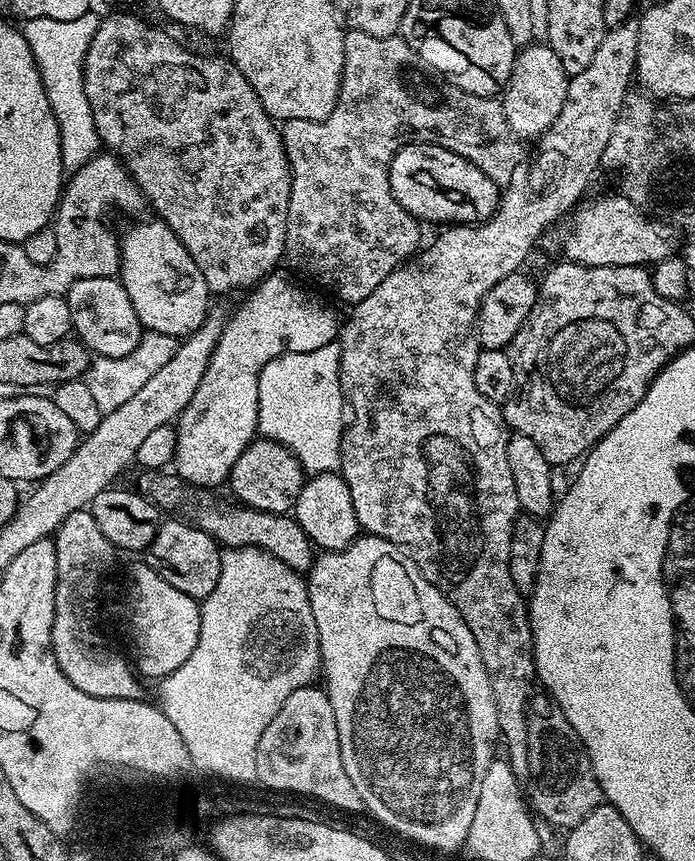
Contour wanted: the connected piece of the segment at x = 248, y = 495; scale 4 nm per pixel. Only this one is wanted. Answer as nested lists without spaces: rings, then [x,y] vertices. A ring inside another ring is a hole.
[[[256,438],[234,463],[226,484],[232,487],[239,503],[245,508],[257,508],[260,512],[288,514],[295,509],[296,499],[306,479],[304,467],[295,454],[277,440]]]

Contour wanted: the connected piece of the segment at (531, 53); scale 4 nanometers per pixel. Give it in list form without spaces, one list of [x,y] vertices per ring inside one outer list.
[[[547,43],[530,45],[525,52],[523,49],[522,56],[512,67],[508,85],[502,93],[504,121],[513,137],[521,136],[524,140],[535,141],[544,135],[554,118],[562,114],[570,77],[565,72],[558,54],[554,54],[554,50],[548,47]]]

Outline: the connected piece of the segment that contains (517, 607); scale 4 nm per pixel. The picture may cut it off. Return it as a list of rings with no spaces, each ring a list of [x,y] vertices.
[[[533,151],[523,164],[515,165],[511,169],[510,175],[503,185],[500,193],[500,207],[489,220],[483,224],[469,224],[467,226],[448,226],[444,232],[424,253],[419,253],[420,261],[416,268],[401,266],[395,268],[384,281],[382,281],[371,294],[366,294],[366,298],[359,300],[357,304],[351,305],[352,312],[343,321],[339,329],[338,347],[340,349],[340,386],[344,389],[347,407],[350,409],[350,419],[344,429],[344,437],[340,443],[340,467],[346,486],[350,486],[350,498],[354,498],[354,514],[358,518],[361,529],[369,536],[386,538],[394,546],[398,546],[418,566],[418,570],[429,580],[439,592],[443,592],[446,599],[458,610],[462,622],[474,634],[474,642],[478,646],[478,654],[482,658],[482,666],[486,666],[486,674],[490,678],[490,690],[494,698],[494,706],[498,714],[498,726],[500,727],[498,736],[508,747],[506,759],[512,777],[518,782],[528,779],[528,722],[529,713],[524,713],[528,708],[528,695],[534,688],[534,677],[536,675],[536,661],[534,659],[534,645],[532,642],[532,628],[528,625],[528,610],[525,601],[522,599],[521,589],[514,586],[514,578],[510,578],[510,542],[512,541],[512,525],[518,519],[521,511],[518,502],[518,494],[514,490],[514,476],[510,474],[510,464],[506,462],[506,446],[508,436],[504,432],[506,428],[506,416],[500,413],[501,409],[495,404],[491,404],[482,394],[478,394],[478,386],[474,386],[474,362],[478,351],[478,341],[474,331],[476,323],[476,310],[480,307],[480,299],[489,292],[495,284],[502,282],[502,278],[519,273],[524,264],[524,259],[532,252],[532,247],[536,244],[536,239],[559,218],[563,212],[571,213],[576,206],[572,198],[556,198],[552,196],[550,190],[538,192],[532,198],[536,202],[528,200],[528,194],[524,196],[524,186],[530,186],[530,180],[526,176],[532,174],[532,170],[544,170],[542,166],[546,164],[542,158]]]

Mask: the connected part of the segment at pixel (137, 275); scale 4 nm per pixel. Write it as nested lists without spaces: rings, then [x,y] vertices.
[[[163,222],[136,224],[125,236],[118,251],[122,257],[119,279],[147,331],[186,338],[199,328],[210,311],[210,293],[202,270],[190,258],[186,246]]]

